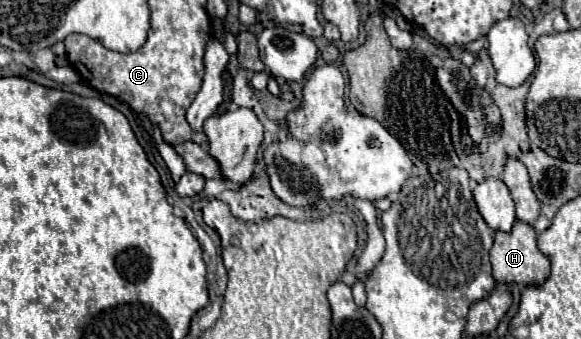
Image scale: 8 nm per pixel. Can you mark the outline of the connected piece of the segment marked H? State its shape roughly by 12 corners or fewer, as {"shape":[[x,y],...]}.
{"shape":[[515,221],[489,251],[501,285],[541,285],[549,259],[535,229]]}

